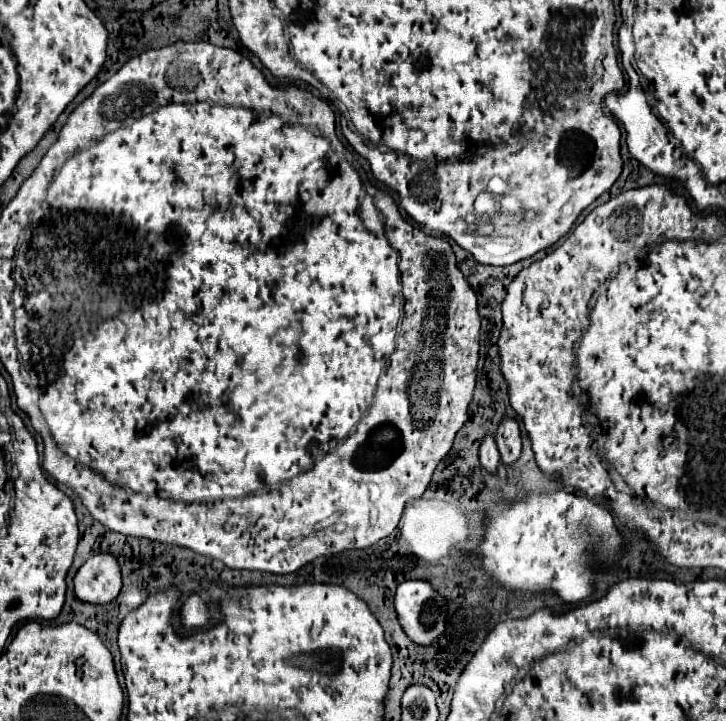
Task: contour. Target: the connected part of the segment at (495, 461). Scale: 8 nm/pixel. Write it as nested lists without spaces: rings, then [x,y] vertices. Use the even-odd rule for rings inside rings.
[[[491,434],[483,438],[483,442],[481,442],[481,450],[479,450],[479,456],[481,456],[481,466],[495,474],[495,470],[497,470],[501,458],[499,458],[499,450],[497,450],[495,438],[493,438]]]

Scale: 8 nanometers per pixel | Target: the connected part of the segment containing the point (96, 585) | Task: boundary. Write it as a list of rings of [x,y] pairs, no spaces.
[[[111,554],[89,558],[75,574],[75,596],[89,604],[109,604],[121,590],[121,570]]]

